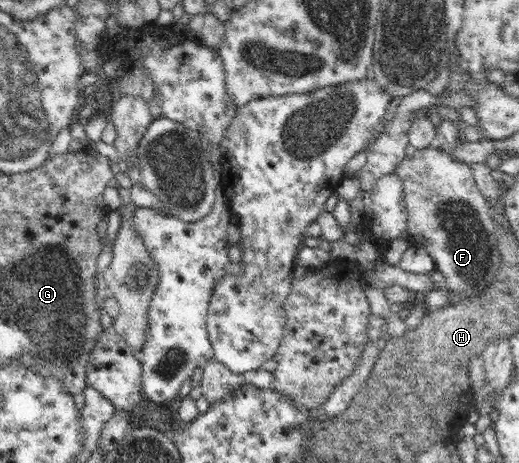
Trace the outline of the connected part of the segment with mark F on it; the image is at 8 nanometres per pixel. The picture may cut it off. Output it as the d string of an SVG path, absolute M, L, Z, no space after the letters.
M432 144L416 151L410 158L403 159L395 172L403 182L409 240L423 247L435 261L434 269L445 277L442 288L448 293L461 293L462 299L477 297L477 294L489 289L495 283L501 265L501 254L494 232L495 224L490 216L491 205L477 187L471 165L451 158L450 154L438 144Z

